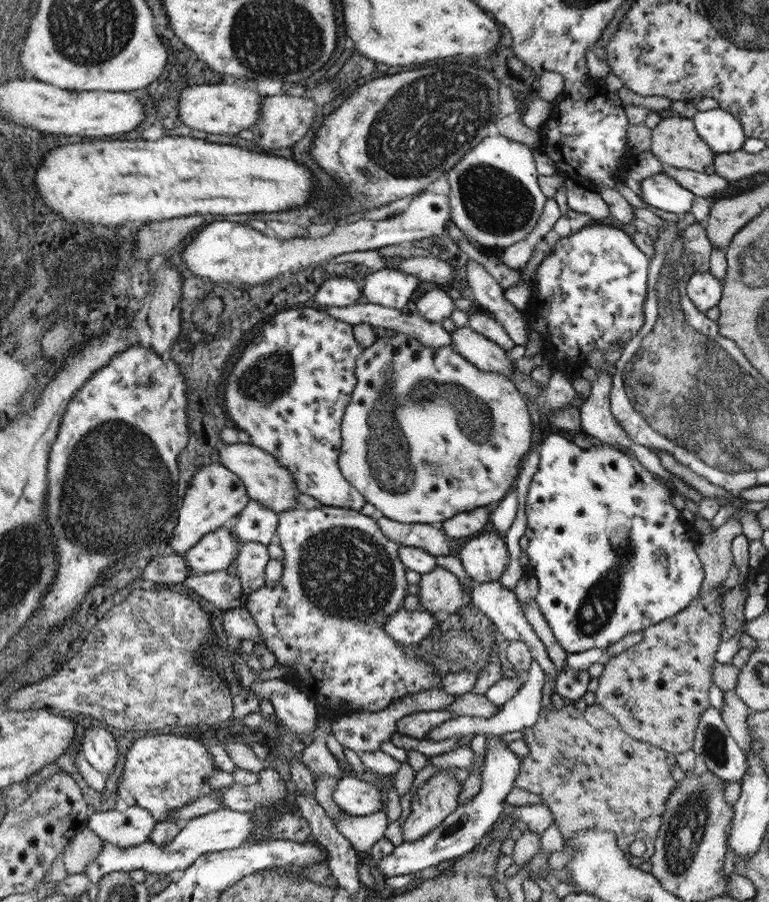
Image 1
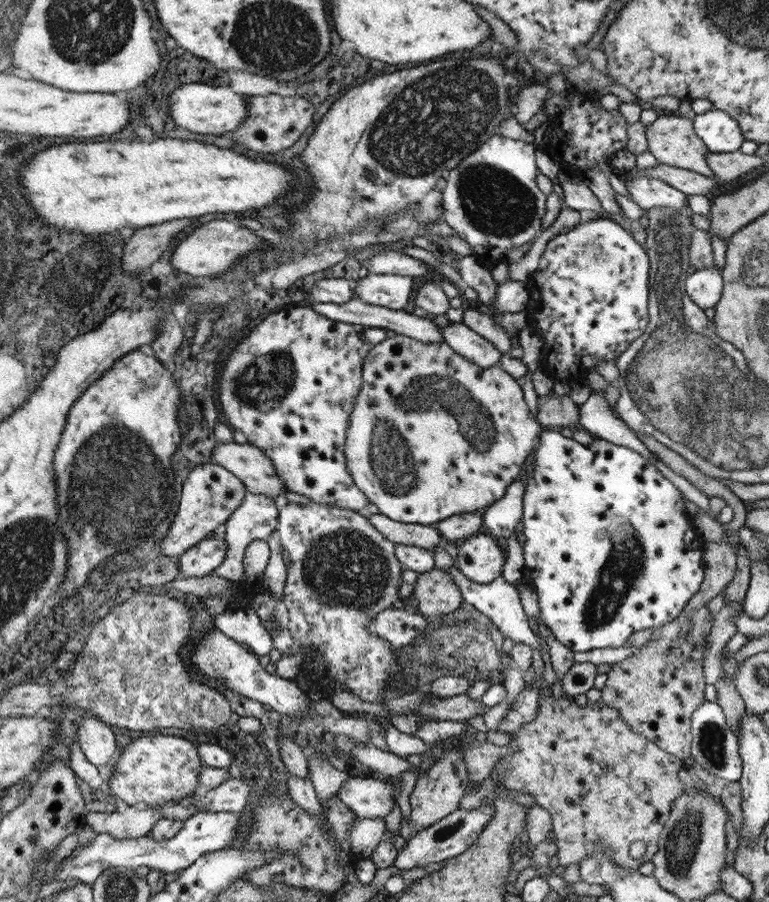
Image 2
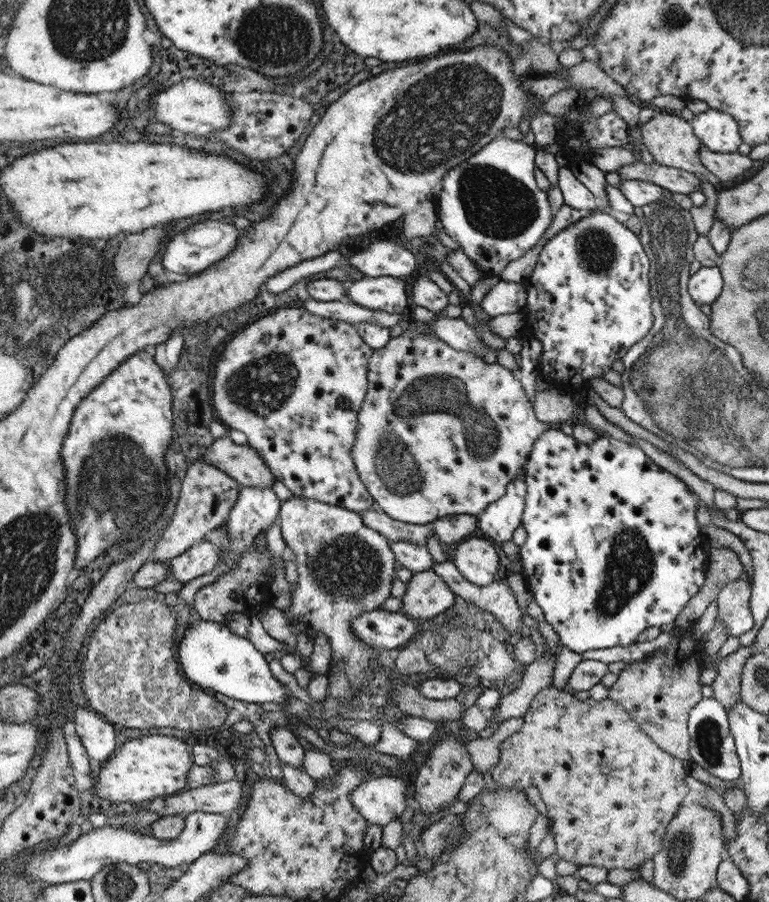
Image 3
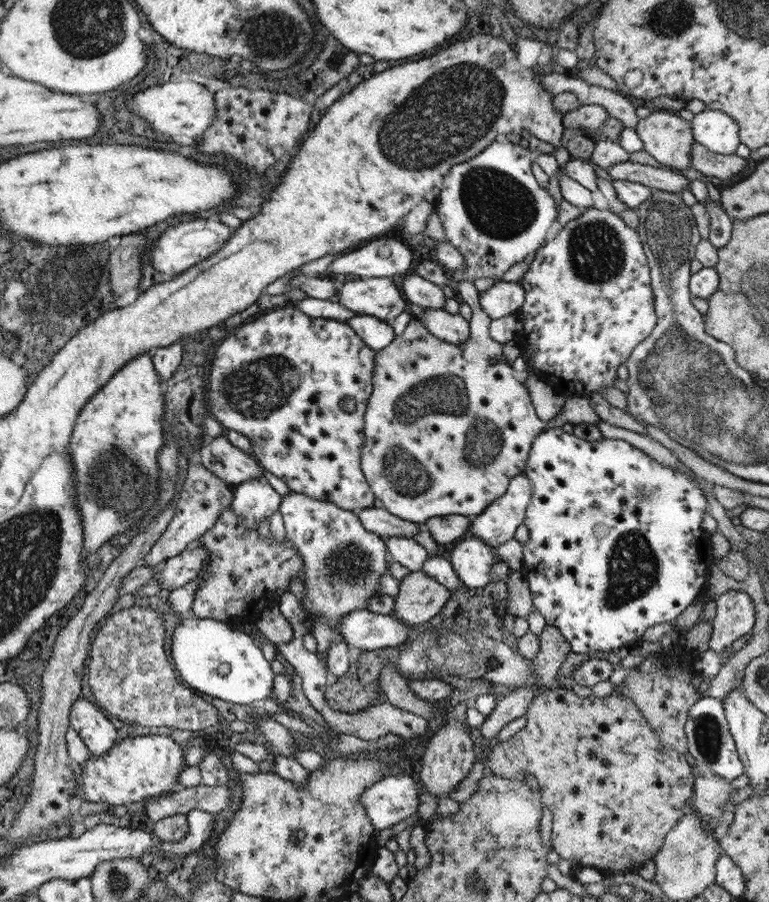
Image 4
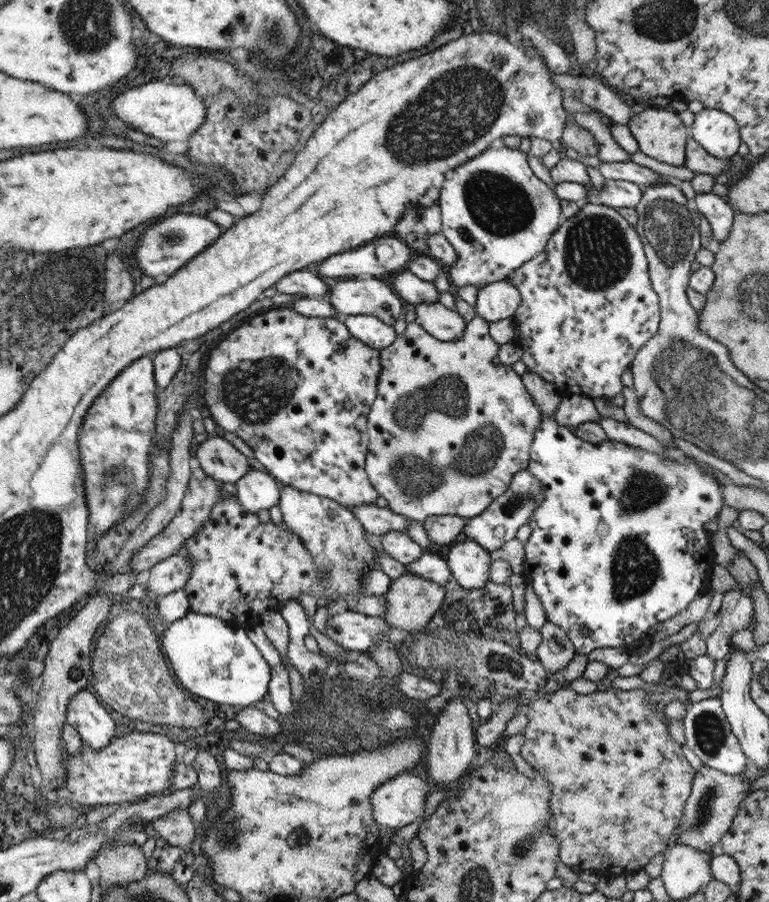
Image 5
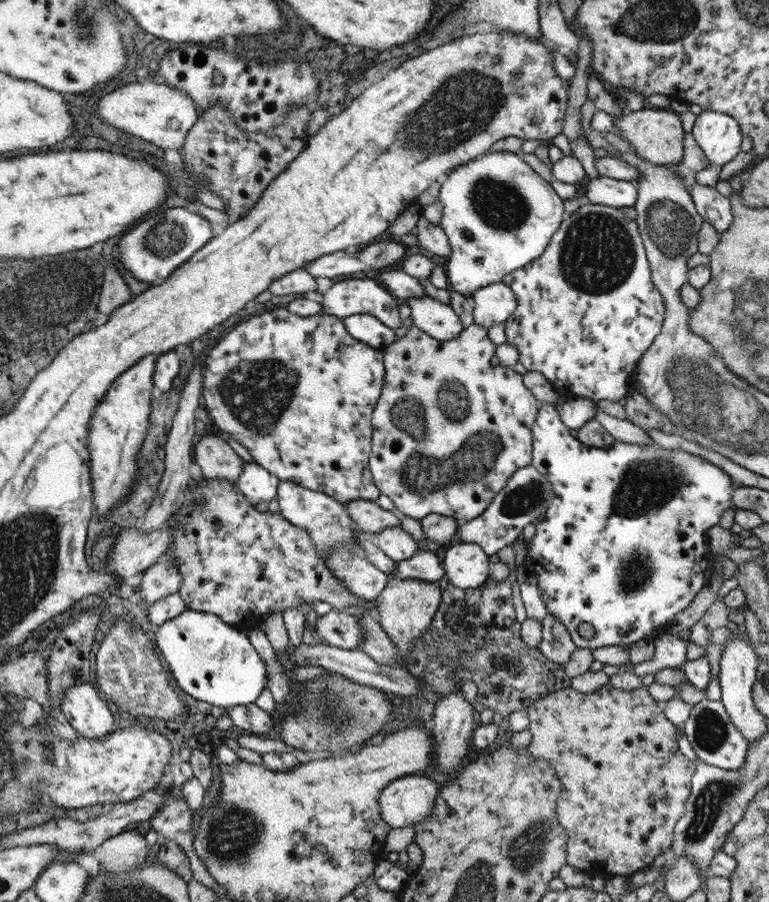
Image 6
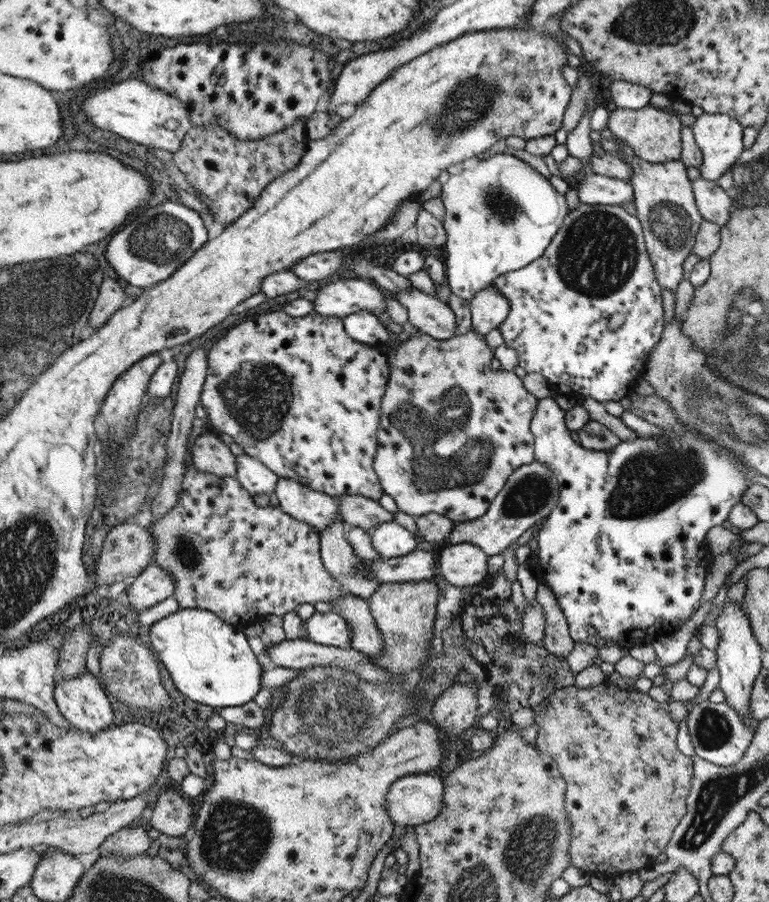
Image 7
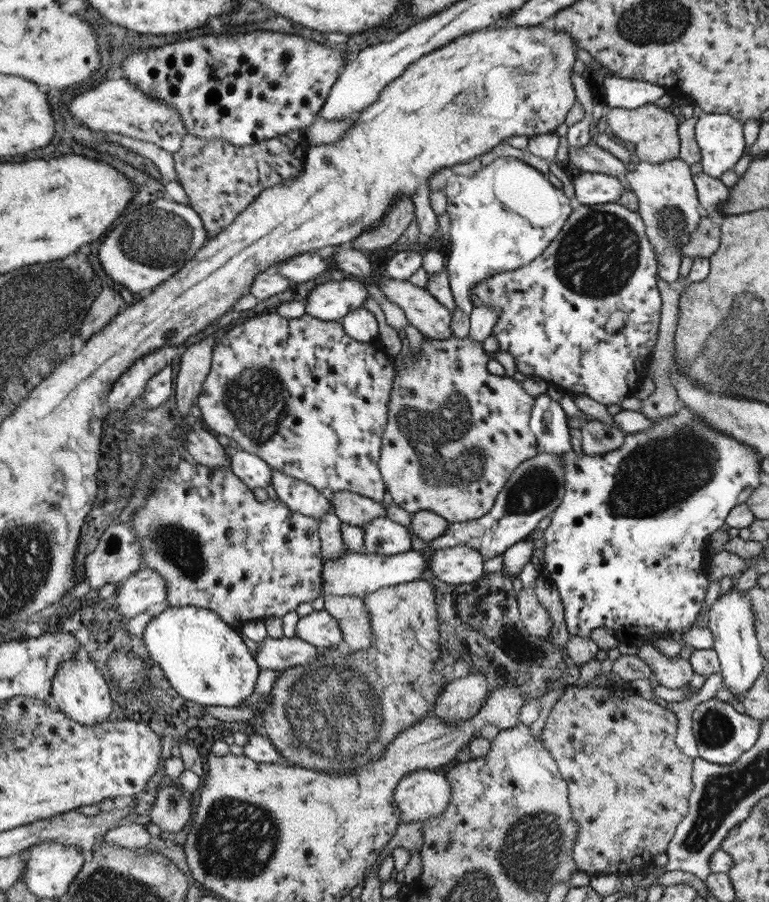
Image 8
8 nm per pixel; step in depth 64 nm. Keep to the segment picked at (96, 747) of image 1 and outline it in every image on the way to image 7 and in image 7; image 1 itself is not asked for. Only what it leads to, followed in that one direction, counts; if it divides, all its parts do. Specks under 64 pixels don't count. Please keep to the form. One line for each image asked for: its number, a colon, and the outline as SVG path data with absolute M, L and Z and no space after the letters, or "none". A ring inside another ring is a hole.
2: M91 714L81 716L77 724L77 742L85 754L85 758L99 770L107 770L119 756L113 732L107 724L97 720Z
3: M77 706L73 714L73 726L77 732L77 738L81 740L83 748L87 750L87 756L93 766L99 766L109 760L109 756L115 752L115 736L113 726L99 716L89 706Z
4: M79 696L69 710L69 728L79 734L89 754L95 758L107 754L117 740L117 732L107 714L83 696Z
5: M87 688L71 696L65 708L65 720L79 732L83 746L101 750L115 738L115 726L109 718L109 710L103 708L97 696L93 696Z
6: M89 680L65 690L61 696L61 712L83 738L97 740L111 734L111 712L107 710L105 700L99 698L99 690L93 688Z
7: M83 672L69 680L55 680L53 688L53 702L57 704L61 716L71 724L71 728L79 728L85 734L97 734L109 728L113 712L105 696L105 688L99 684L99 678L95 678L91 672Z

